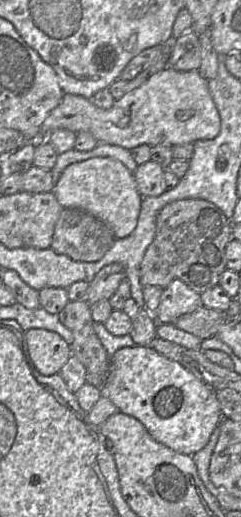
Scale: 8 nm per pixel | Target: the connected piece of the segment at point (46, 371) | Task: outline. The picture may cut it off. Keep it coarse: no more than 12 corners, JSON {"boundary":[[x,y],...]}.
{"boundary":[[25,331],[29,356],[43,376],[60,373],[71,345],[54,331]]}

